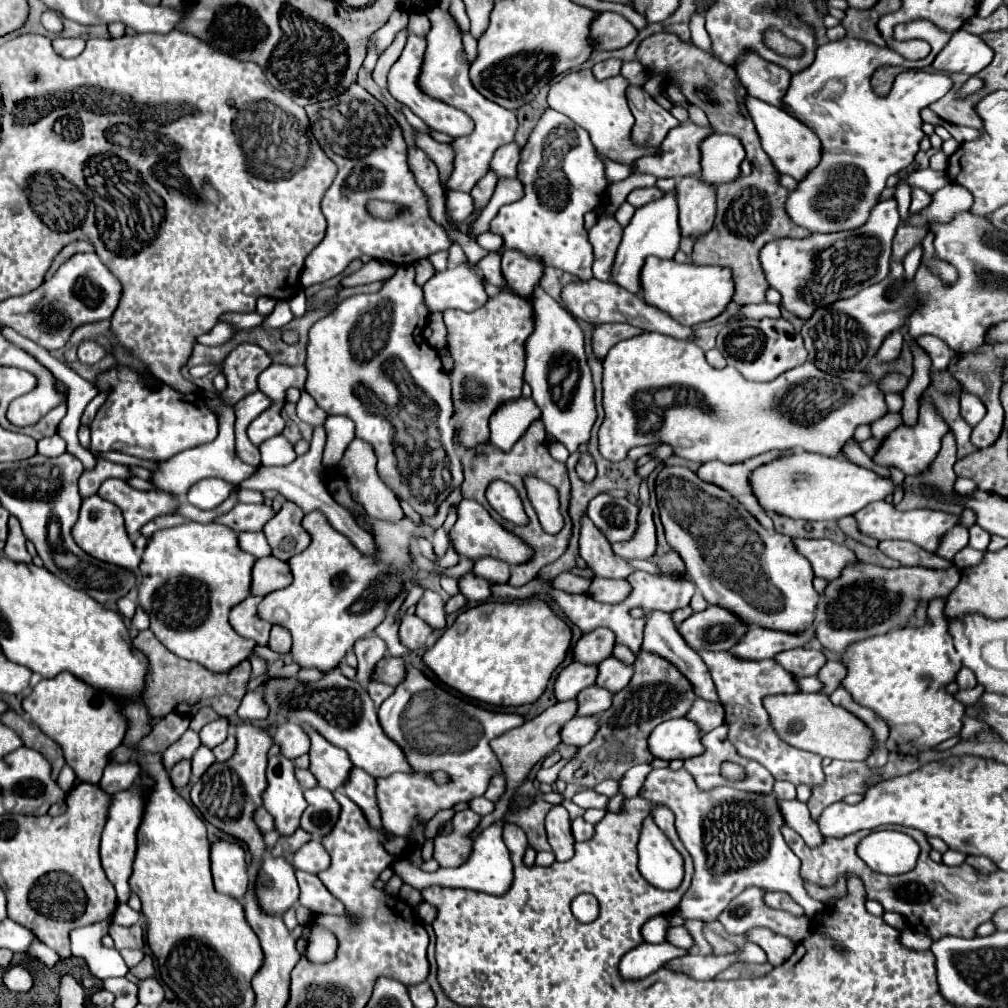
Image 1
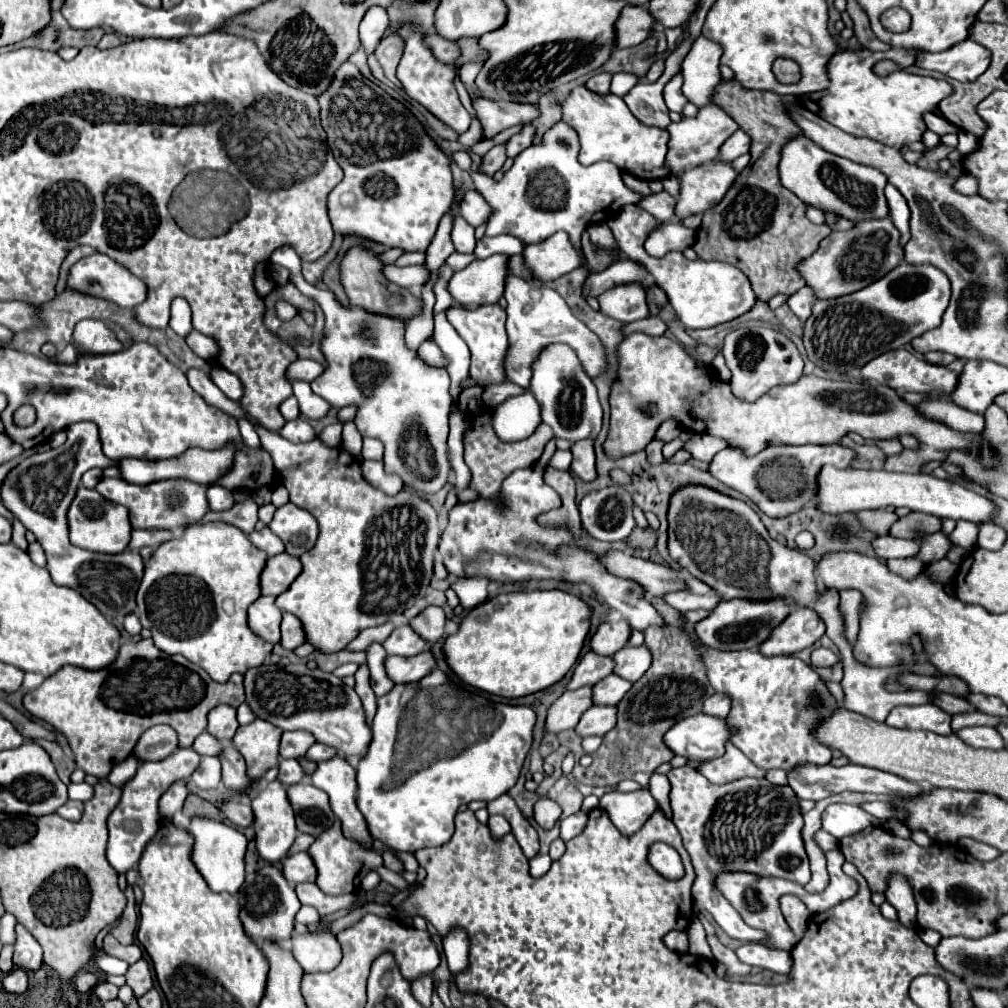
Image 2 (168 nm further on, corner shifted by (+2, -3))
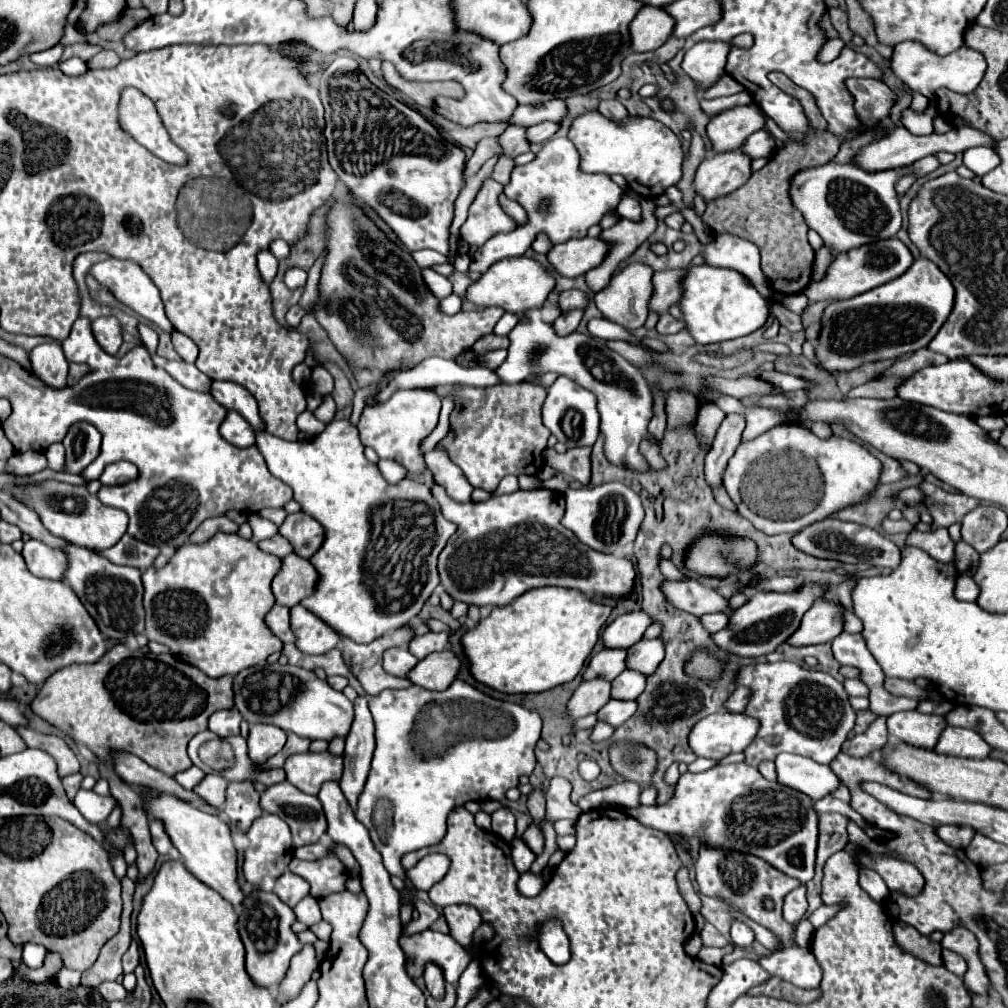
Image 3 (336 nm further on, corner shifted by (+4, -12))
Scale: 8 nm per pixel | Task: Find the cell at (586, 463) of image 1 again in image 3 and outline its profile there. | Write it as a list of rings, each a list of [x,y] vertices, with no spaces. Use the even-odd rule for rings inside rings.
[[[571,448],[563,454],[557,454],[555,450],[545,450],[545,464],[567,474],[569,478],[581,482],[583,486],[591,480],[591,464],[589,464],[591,448]]]

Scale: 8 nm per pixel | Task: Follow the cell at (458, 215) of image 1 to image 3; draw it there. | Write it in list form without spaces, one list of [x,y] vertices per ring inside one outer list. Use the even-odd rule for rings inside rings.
[[[487,180],[477,192],[475,200],[469,206],[469,216],[461,226],[461,238],[471,246],[481,246],[485,240],[497,232],[509,232],[517,224],[501,210],[497,196],[503,192],[503,186],[495,180]]]

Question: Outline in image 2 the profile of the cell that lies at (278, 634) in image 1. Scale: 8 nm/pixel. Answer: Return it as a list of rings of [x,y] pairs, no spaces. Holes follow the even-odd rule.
[[[283,613],[283,621],[281,621],[281,643],[287,649],[295,649],[299,645],[303,645],[307,639],[303,635],[303,627],[299,623],[299,617]]]

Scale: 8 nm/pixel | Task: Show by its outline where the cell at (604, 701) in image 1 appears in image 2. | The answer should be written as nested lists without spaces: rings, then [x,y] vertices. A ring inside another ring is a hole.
[[[613,673],[593,687],[593,703],[595,705],[617,705],[631,687],[633,687],[631,681]]]

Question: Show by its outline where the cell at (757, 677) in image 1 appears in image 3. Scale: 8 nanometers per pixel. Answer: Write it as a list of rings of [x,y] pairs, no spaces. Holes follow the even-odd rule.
[[[795,662],[749,664],[735,674],[735,684],[749,688],[751,696],[745,716],[759,720],[755,740],[743,750],[745,764],[749,766],[757,768],[765,760],[775,760],[781,752],[831,764],[855,724],[855,712],[847,702],[843,684],[827,672],[807,670]]]

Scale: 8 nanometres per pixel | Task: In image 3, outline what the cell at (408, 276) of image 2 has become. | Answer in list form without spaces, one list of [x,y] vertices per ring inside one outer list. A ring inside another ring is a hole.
[[[425,268],[425,270],[423,270],[423,280],[425,280],[427,288],[433,292],[435,298],[441,300],[441,298],[445,298],[445,296],[451,294],[451,282],[449,282],[445,276],[441,276],[441,274]]]

